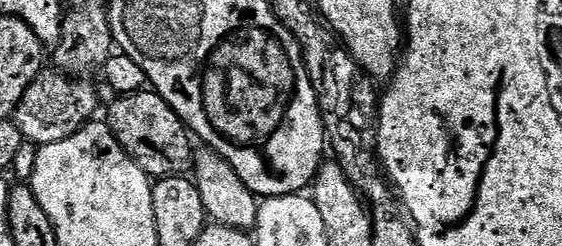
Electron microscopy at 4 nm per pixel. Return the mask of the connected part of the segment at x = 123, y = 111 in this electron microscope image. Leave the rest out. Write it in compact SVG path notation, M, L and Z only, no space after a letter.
M144 89L135 95L124 95L114 100L105 122L125 153L141 170L156 180L168 175L186 176L193 167L192 136L178 113L154 90Z

